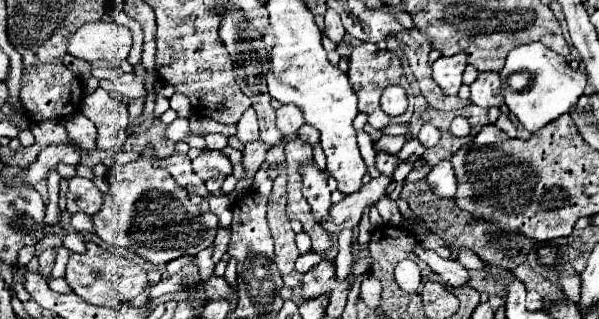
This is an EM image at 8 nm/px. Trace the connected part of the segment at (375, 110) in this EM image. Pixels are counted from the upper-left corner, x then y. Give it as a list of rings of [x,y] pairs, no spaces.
[[[360,44],[352,50],[348,62],[350,62],[348,78],[352,82],[352,88],[356,90],[356,96],[358,96],[358,110],[368,114],[368,122],[374,128],[378,128],[378,130],[386,128],[388,124],[392,124],[392,118],[388,114],[384,114],[380,108],[382,90],[388,88],[390,84],[396,84],[396,82],[398,82],[398,86],[410,86],[400,58],[390,50],[380,50],[376,44]]]

